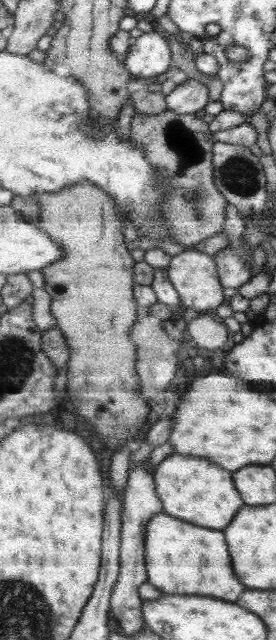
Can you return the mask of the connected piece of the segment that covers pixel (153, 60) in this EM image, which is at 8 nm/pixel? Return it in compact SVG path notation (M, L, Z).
M158 28L143 33L128 49L124 64L136 77L148 78L170 68L168 42L158 34Z

